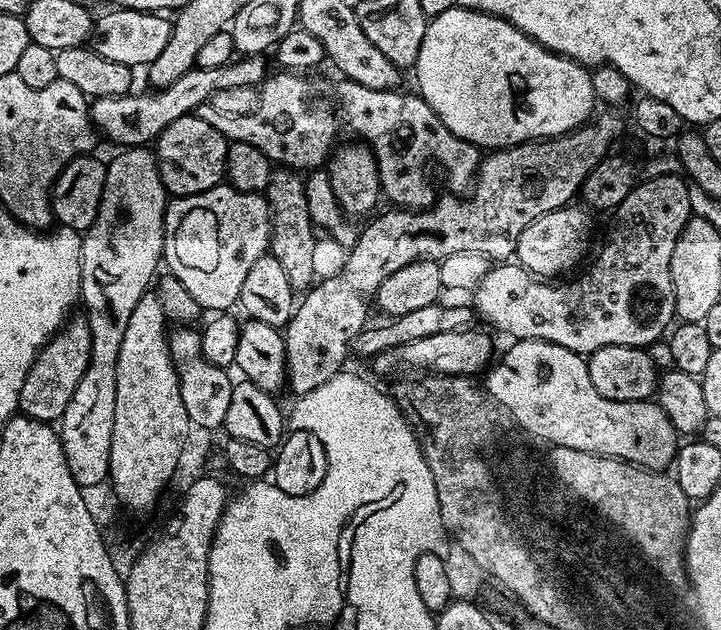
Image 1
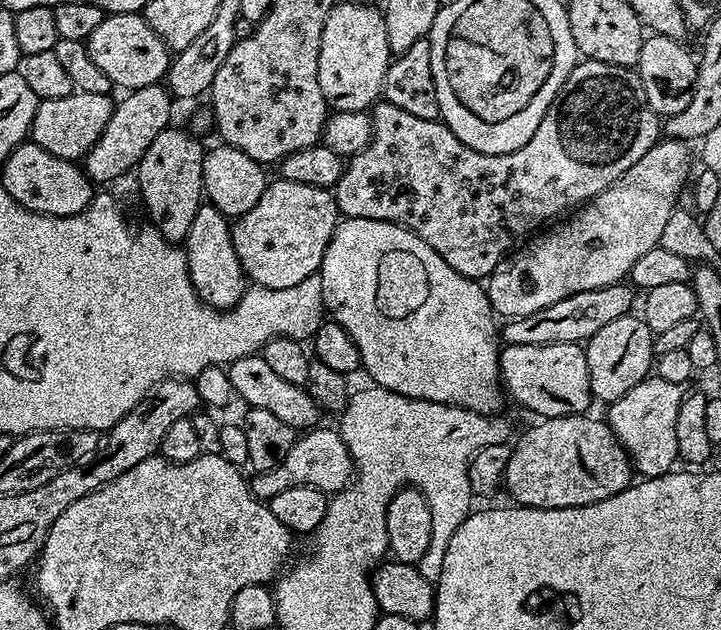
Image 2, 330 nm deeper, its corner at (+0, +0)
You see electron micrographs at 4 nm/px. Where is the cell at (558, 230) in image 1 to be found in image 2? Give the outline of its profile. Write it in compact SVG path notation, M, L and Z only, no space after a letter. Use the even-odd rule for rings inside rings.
M657 140L618 182L606 186L602 194L560 222L565 224L557 223L552 226L557 228L549 227L521 243L518 250L509 252L486 277L493 313L500 318L534 314L534 310L554 306L554 302L562 302L570 294L621 283L646 250L658 247L670 214L681 203L680 191L685 191L693 171L688 148L682 140Z

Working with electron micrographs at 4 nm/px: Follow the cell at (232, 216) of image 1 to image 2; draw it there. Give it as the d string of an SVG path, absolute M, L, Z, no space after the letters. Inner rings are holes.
M273 180L253 208L231 225L234 250L245 277L264 290L298 286L298 282L317 275L326 246L341 219L336 197L329 189Z

